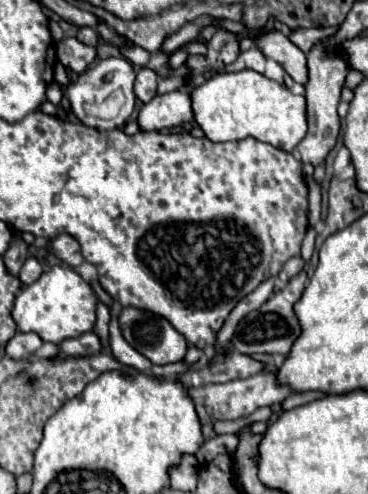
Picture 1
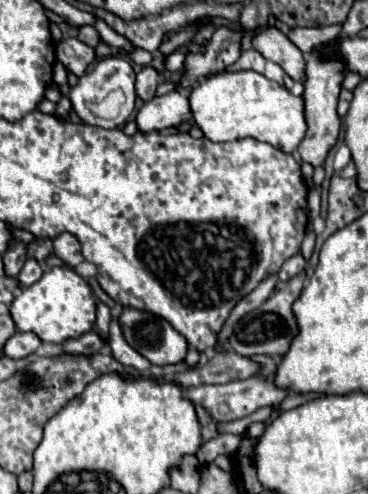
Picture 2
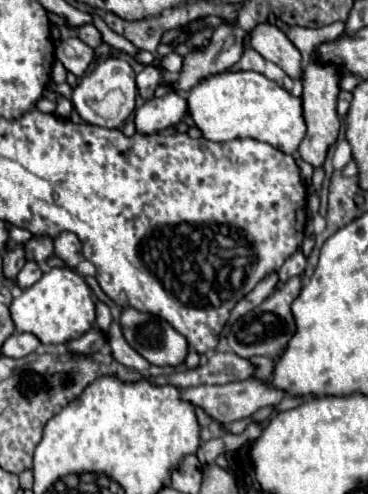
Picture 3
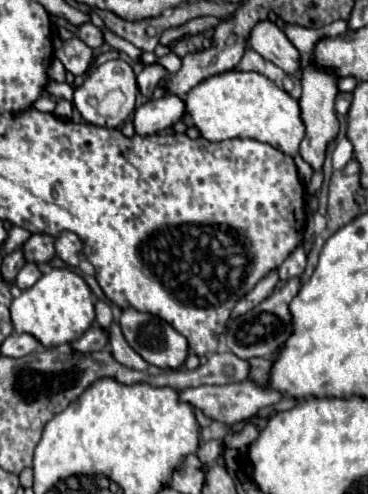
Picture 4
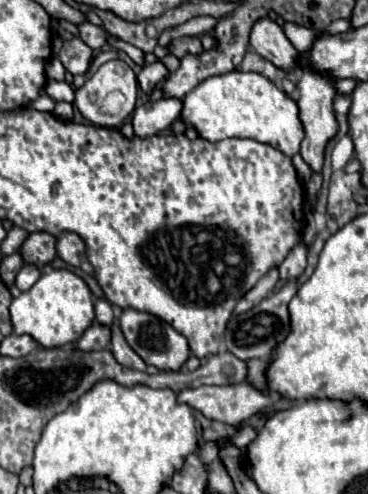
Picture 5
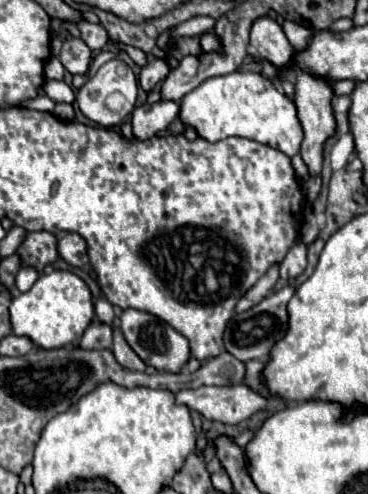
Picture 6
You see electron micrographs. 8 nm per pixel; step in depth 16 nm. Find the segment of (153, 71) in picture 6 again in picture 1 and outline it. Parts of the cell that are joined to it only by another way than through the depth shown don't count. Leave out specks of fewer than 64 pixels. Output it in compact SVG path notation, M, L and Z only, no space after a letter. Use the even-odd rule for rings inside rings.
M142 68L136 74L136 82L134 82L134 94L136 98L146 104L156 96L156 88L158 88L158 74L152 72L150 68Z

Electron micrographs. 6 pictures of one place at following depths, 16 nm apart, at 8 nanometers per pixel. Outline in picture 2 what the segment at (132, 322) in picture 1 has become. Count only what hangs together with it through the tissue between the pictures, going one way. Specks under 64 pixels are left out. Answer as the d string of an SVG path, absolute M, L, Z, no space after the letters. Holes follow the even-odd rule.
M124 308L120 314L120 328L126 342L152 364L178 364L188 352L186 338L176 332L168 320L152 312Z

